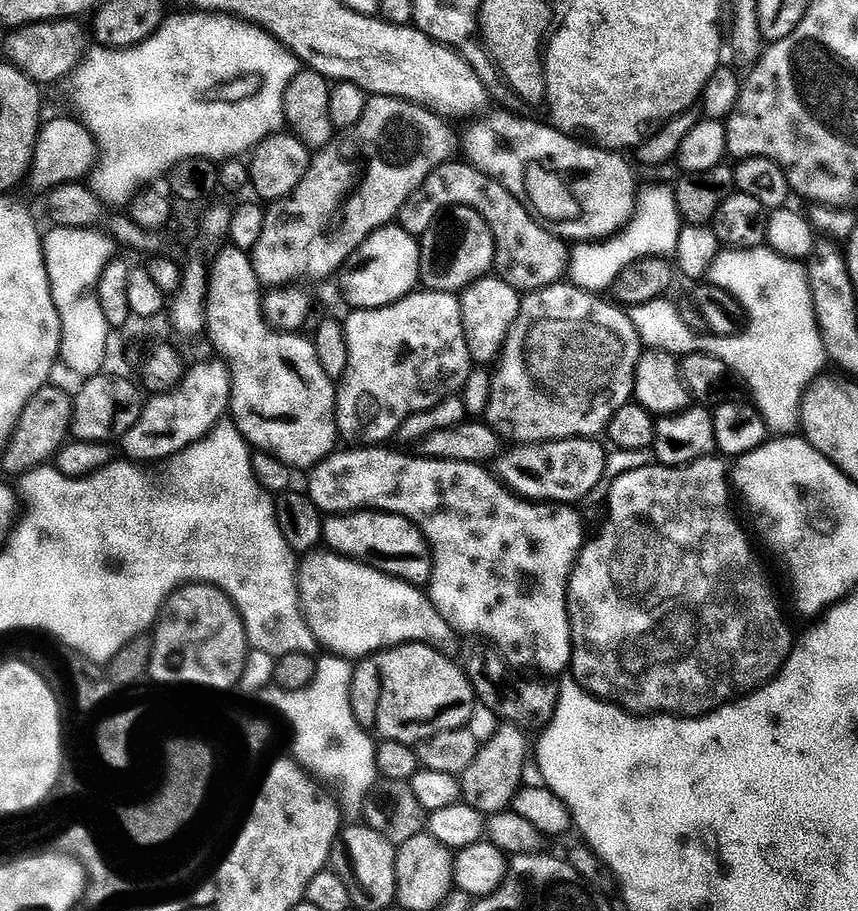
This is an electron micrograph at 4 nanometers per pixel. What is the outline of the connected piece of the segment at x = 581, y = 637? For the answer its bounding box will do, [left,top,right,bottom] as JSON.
[568,458,790,725]

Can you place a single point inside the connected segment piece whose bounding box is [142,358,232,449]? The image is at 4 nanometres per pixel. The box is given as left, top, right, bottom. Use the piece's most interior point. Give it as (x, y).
(197, 405)

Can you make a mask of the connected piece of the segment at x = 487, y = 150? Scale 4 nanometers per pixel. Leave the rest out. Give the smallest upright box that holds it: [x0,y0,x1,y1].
[464,112,638,240]

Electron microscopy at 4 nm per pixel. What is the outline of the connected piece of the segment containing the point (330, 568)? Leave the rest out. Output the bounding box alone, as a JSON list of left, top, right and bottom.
[298,550,445,657]

